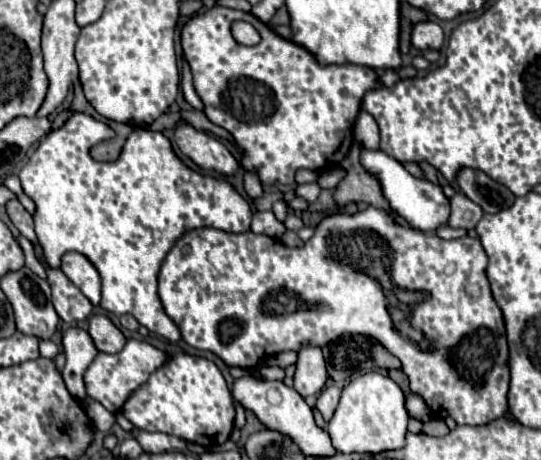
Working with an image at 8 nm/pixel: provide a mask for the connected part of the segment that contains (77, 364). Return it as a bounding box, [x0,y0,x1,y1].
[63,328,97,400]

